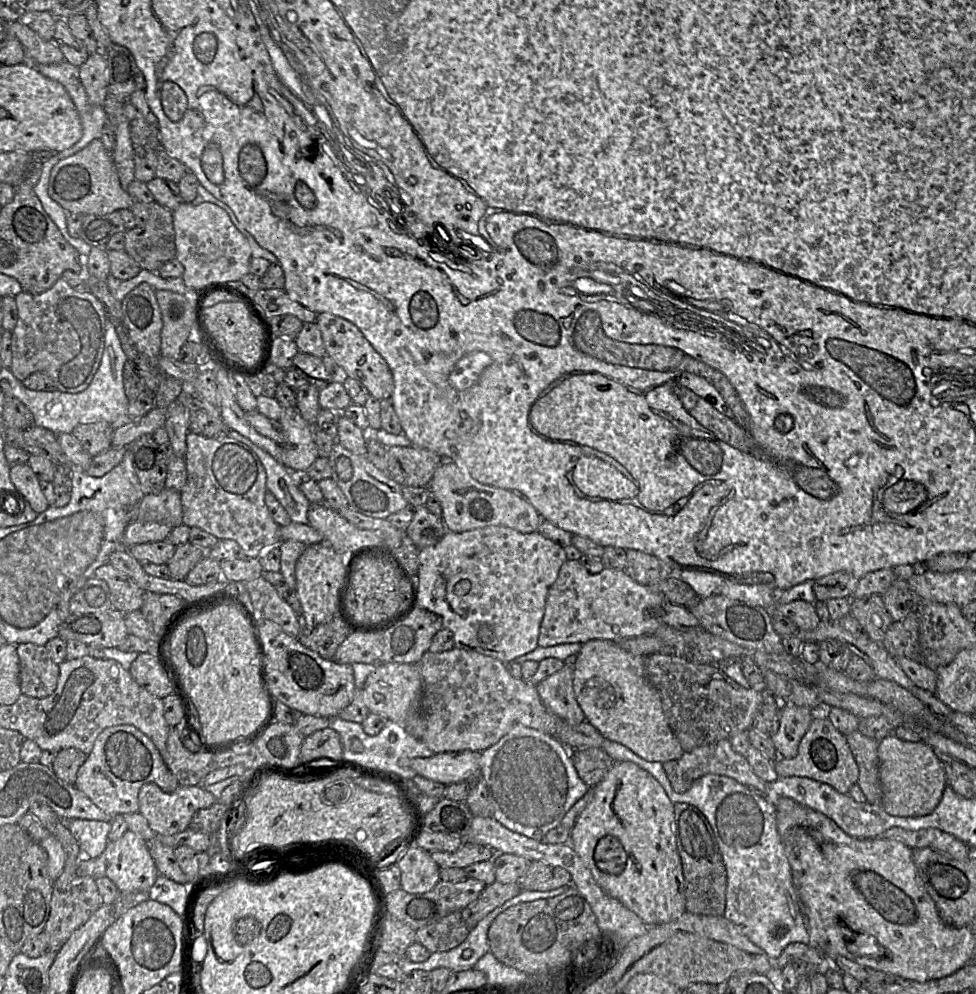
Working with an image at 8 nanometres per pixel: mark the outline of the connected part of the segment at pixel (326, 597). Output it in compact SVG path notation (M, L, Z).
M327 543L307 546L295 565L296 593L300 601L301 620L305 627L316 627L336 615L337 598L347 571L347 557L335 552Z

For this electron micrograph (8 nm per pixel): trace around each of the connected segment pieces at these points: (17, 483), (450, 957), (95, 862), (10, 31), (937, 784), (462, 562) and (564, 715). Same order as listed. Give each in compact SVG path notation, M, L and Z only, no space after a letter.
M28 464L12 466L10 479L17 492L36 513L40 514L50 506L41 490L39 479Z
M563 885L556 889L550 891L529 891L529 890L522 890L517 896L511 898L510 900L506 901L503 905L495 908L489 914L487 914L482 920L478 922L478 924L469 931L469 934L464 942L462 942L457 947L450 949L448 951L441 951L441 952L433 952L430 954L427 960L422 962L413 962L405 957L402 959L397 959L394 962L399 962L403 972L411 972L413 970L425 970L425 971L432 971L435 968L445 967L451 970L452 972L459 972L459 971L466 971L474 968L476 962L486 953L490 951L489 941L488 941L488 930L494 921L494 919L507 910L508 908L515 906L520 903L524 902L532 902L539 899L547 899L553 898L555 896L561 895L565 891L567 891L571 885Z
M128 829L119 839L108 841L100 856L82 857L78 862L76 875L90 876L94 879L108 877L121 892L140 892L149 890L159 873L146 846L146 840Z
M18 21L5 22L8 37L17 38L23 45L26 53L27 65L35 68L36 64L48 65L65 61L64 55L54 41L42 39L28 26Z
M887 736L879 742L878 758L882 789L880 805L885 812L900 817L921 817L936 809L947 787L947 780L944 763L928 744Z
M487 526L465 532L449 531L436 545L425 547L419 551L417 607L426 609L441 617L443 627L449 629L453 634L454 647L467 651L476 651L496 658L503 663L514 662L514 659L538 647L539 629L545 612L548 591L558 577L559 570L566 560L567 557L564 549L559 544L545 538L538 531L521 533L505 526Z
M565 665L536 685L544 706L572 725L586 721L574 694L573 673L573 667Z

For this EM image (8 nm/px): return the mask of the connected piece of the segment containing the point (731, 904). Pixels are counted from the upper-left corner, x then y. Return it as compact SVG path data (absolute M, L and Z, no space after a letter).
M608 739L604 740L601 749L615 762L631 761L649 772L674 804L691 804L706 816L726 868L726 906L723 917L739 926L743 934L772 961L791 943L810 944L809 933L798 907L791 867L777 828L777 811L764 795L754 792L754 787L717 774L706 774L696 779L687 791L677 793L670 784L663 763L646 761L626 746Z

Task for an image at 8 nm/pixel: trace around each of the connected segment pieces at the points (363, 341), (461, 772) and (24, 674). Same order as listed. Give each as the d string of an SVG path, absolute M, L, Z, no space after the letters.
M330 313L317 314L315 322L321 331L326 355L332 358L349 378L360 382L372 397L378 400L390 400L394 391L390 368L362 332L350 321Z
M463 750L435 753L429 758L401 758L399 765L445 786L467 781L481 769L481 753Z
M27 642L16 647L21 693L38 699L51 695L57 686L59 665L53 662L45 645Z

